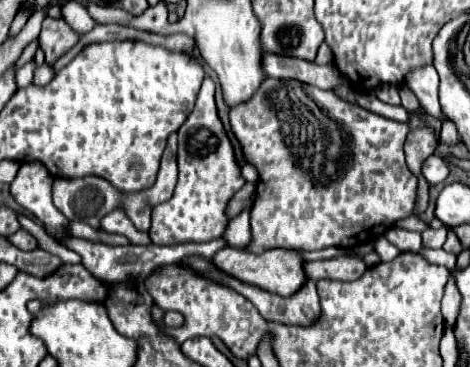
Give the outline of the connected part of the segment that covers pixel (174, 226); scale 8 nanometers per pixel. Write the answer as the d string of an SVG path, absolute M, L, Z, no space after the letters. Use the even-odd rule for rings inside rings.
M205 78L197 104L179 130L177 151L178 180L171 200L159 204L153 212L149 236L155 244L209 242L219 238L227 226L225 208L233 194L245 184L235 162L233 146L223 130L215 108L215 82Z

